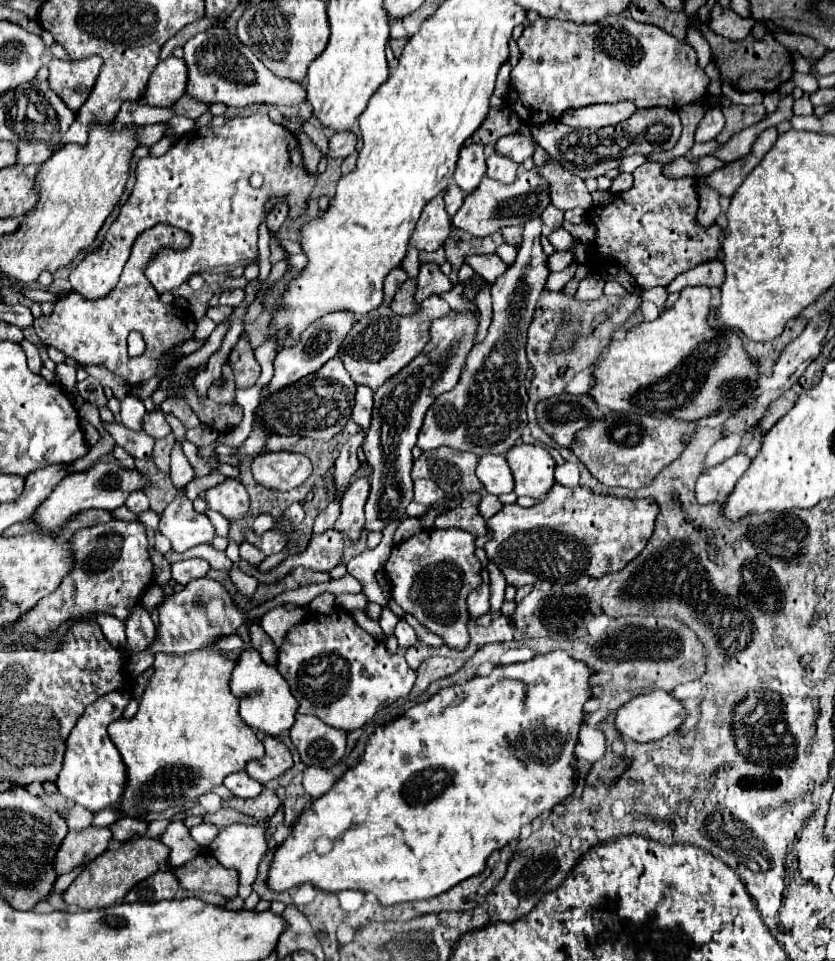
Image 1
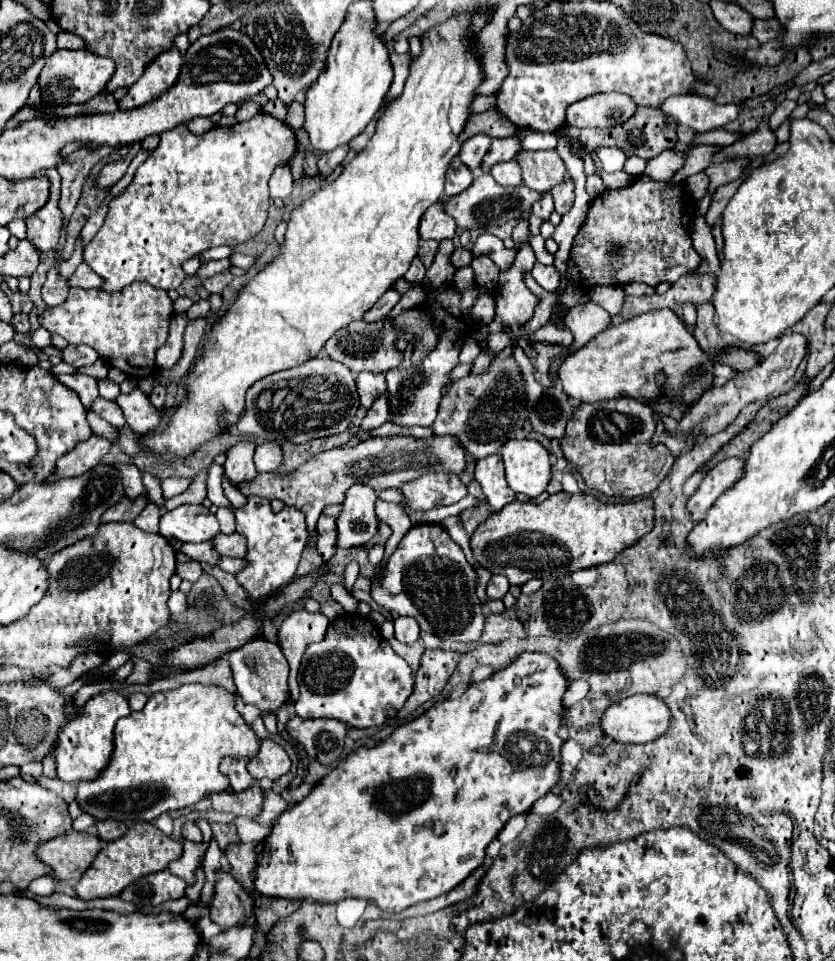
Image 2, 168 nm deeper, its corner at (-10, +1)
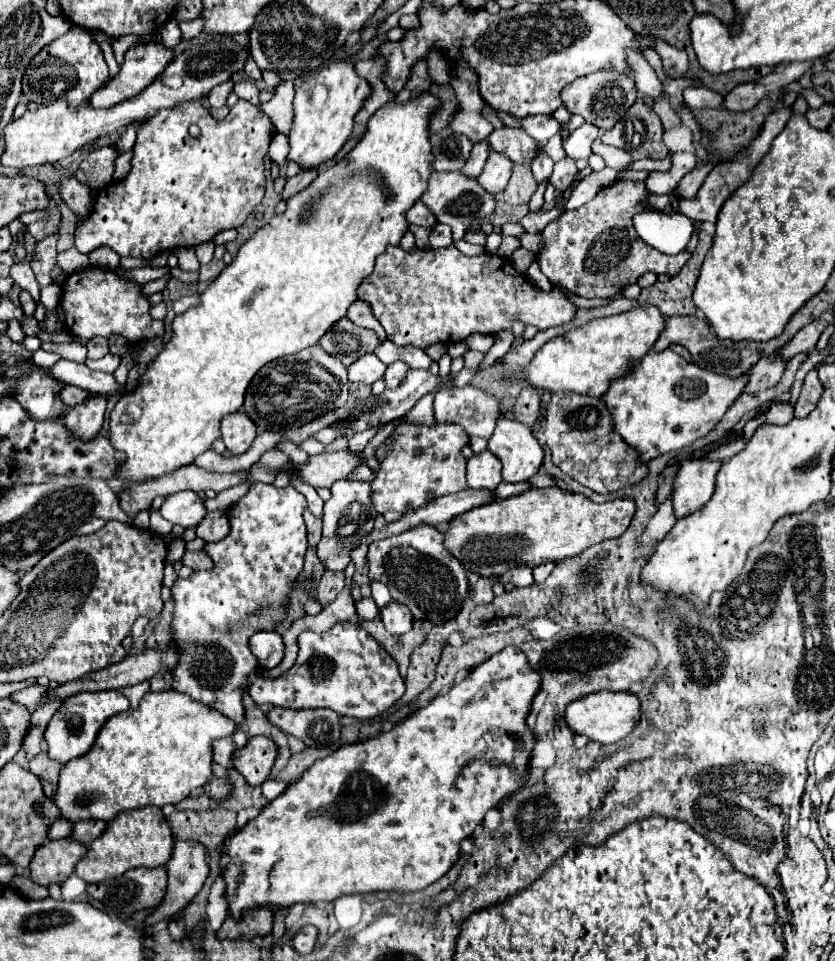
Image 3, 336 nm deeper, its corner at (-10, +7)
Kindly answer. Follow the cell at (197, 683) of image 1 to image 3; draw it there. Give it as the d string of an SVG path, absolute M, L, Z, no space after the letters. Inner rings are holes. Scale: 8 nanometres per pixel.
M160 691L146 693L140 701L138 709L128 709L124 713L114 715L104 723L98 733L98 739L90 753L72 759L60 771L58 781L58 797L56 805L62 817L70 821L80 819L104 819L110 821L120 811L142 809L148 805L164 807L176 805L190 795L192 789L204 787L212 777L212 743L216 739L228 737L236 731L236 723L214 711L204 703L196 703L190 695L178 691Z

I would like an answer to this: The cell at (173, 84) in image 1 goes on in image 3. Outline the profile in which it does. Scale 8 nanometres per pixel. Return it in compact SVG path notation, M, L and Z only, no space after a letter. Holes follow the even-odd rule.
M142 43L130 47L124 65L116 79L108 81L102 89L98 89L90 97L90 105L96 109L108 109L116 103L138 95L164 67L174 59L174 51L164 47L162 43Z

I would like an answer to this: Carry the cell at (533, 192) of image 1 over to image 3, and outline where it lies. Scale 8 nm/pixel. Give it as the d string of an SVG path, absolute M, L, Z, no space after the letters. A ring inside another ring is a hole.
M434 171L428 181L428 191L422 195L422 201L436 215L436 219L440 223L446 223L452 227L456 241L460 241L464 237L464 233L470 225L482 223L496 209L496 197L492 193L484 191L480 187L478 179L468 179L464 173L438 173L438 171Z

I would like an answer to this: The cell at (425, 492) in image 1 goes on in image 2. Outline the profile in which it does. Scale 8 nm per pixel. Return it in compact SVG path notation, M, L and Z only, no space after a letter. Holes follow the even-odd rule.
M426 473L426 475L422 475L422 477L414 479L414 481L404 483L402 487L398 487L398 491L402 495L400 507L404 511L406 509L412 509L412 511L428 511L428 509L434 509L434 507L440 507L440 505L452 505L452 503L456 503L456 501L460 501L462 497L468 495L466 485L454 473Z

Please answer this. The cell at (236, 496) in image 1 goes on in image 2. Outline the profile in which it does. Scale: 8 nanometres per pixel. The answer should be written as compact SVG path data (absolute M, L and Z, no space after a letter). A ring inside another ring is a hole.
M240 441L226 451L224 471L234 485L242 481L250 481L250 477L256 477L258 471L252 461L254 451L256 451L256 443L250 443L250 441Z

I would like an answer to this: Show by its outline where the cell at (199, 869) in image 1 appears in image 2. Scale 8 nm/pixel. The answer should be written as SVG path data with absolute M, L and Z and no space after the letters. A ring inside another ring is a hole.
M220 871L218 875L220 877L210 907L212 923L220 925L222 931L236 925L246 925L254 915L254 899L228 873Z

